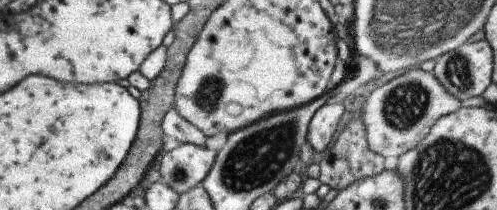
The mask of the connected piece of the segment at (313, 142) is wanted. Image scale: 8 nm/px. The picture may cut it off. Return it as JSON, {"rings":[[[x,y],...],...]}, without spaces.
{"rings":[[[342,103],[324,104],[320,106],[308,121],[306,142],[312,151],[322,151],[330,143],[332,135],[338,129],[340,117],[344,113]]]}

